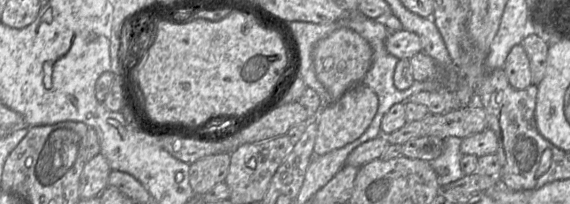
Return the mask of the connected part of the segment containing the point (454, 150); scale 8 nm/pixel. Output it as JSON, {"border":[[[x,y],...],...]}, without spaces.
{"border":[[[451,136],[444,139],[444,141],[443,153],[438,158],[429,161],[437,174],[440,187],[457,181],[465,175],[460,168],[462,138]]]}

